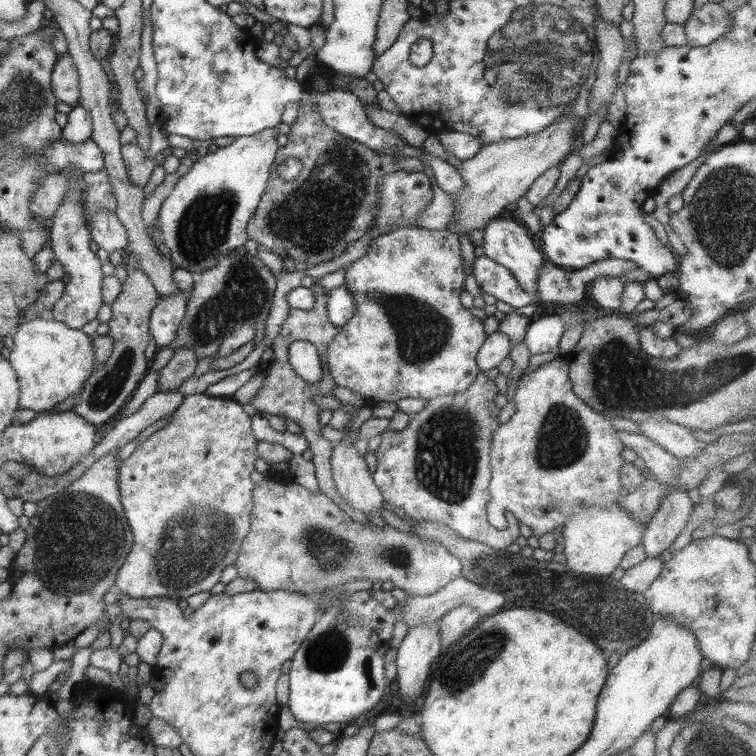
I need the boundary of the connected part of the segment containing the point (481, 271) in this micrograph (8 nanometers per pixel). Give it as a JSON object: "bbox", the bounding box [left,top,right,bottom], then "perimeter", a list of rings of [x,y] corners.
{"bbox":[472,258,535,309],"perimeter":[[[476,258],[472,263],[472,275],[483,293],[491,294],[514,309],[531,304],[535,299],[519,287],[507,268],[489,258]]]}

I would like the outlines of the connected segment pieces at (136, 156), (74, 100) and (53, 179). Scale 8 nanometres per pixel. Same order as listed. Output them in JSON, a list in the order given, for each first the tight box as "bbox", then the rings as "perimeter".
[{"bbox":[120,142,157,189],"perimeter":[[[132,142],[120,146],[120,154],[122,155],[126,174],[130,182],[136,188],[143,189],[157,162],[152,160],[152,158],[146,157],[144,151]]]},{"bbox":[50,53,79,107],"perimeter":[[[65,53],[59,55],[50,76],[51,92],[63,104],[75,107],[79,101],[78,76],[73,59]]]},{"bbox":[28,172,67,236],"perimeter":[[[57,172],[52,176],[47,176],[41,186],[33,192],[33,198],[28,207],[31,217],[37,219],[47,229],[48,236],[53,226],[53,213],[57,205],[61,203],[61,197],[65,191],[67,191],[66,179],[61,172]]]}]

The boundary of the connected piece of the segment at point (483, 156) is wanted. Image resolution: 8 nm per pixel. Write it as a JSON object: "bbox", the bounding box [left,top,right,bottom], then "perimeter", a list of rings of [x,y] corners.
{"bbox":[450,115,581,235],"perimeter":[[[562,115],[553,125],[529,137],[504,139],[487,146],[482,145],[475,156],[461,162],[458,169],[462,188],[450,195],[455,210],[450,216],[451,224],[459,228],[460,234],[468,235],[473,230],[484,228],[491,219],[496,219],[507,204],[517,202],[524,196],[539,176],[563,162],[571,150],[574,132],[578,126],[581,127],[581,123],[580,120],[575,121],[572,115]]]}

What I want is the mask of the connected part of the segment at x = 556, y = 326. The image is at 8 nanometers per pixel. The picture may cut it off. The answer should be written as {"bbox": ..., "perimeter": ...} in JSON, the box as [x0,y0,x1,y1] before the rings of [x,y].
{"bbox":[523,314,566,354],"perimeter":[[[557,314],[535,316],[527,324],[523,342],[530,354],[551,352],[566,328],[566,322]]]}

